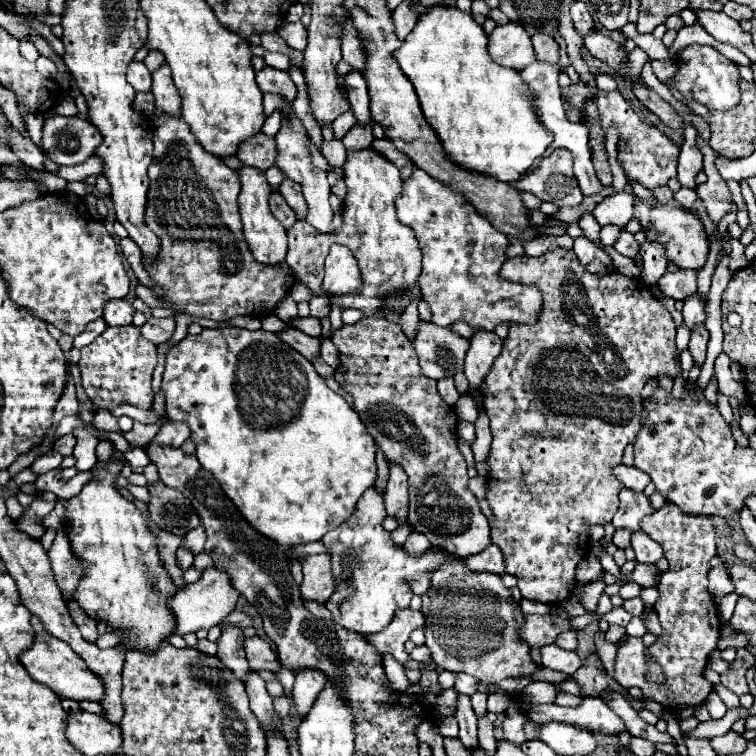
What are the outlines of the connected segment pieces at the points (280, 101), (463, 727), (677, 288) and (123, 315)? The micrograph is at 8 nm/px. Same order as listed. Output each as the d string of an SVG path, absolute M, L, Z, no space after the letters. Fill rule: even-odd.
M273 93L263 94L263 99L264 114L266 114L266 116L270 116L274 110L284 110L284 108L288 106L288 104L286 104L286 100L284 100L282 96Z
M458 694L456 720L458 720L458 724L460 724L460 734L458 734L458 738L462 740L462 744L464 744L468 750L476 750L476 746L478 746L478 736L476 736L478 718L476 718L476 714L474 714L474 710L472 710L470 696L466 696L466 694Z
M676 270L676 272L666 272L658 280L658 288L676 300L684 300L688 294L696 290L696 272L694 270Z
M112 300L112 304L104 304L104 322L108 326L126 326L132 324L134 306L126 300Z

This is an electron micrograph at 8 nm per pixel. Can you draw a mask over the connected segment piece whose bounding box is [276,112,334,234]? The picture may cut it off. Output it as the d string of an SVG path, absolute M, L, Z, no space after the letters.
M288 112L290 116L290 122L282 124L280 132L276 134L276 144L278 144L278 158L276 158L276 166L284 172L286 178L298 182L302 186L302 194L306 198L306 204L308 204L308 212L306 212L306 222L312 224L316 230L322 230L324 234L330 234L330 224L332 224L332 218L334 218L334 212L328 204L328 196L330 196L330 184L326 180L326 172L322 170L316 170L310 162L310 154L308 154L308 148L306 148L306 130L304 126L300 124L300 120Z

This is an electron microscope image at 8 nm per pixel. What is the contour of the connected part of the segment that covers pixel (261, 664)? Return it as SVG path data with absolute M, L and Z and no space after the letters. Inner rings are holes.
M260 636L254 638L246 638L244 642L244 650L246 650L246 658L252 670L270 670L270 672L278 672L284 666L280 664L276 652L272 650L272 646L262 640Z

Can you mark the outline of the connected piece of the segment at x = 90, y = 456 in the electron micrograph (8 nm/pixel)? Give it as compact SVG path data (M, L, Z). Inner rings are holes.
M78 428L74 430L74 436L78 440L76 448L74 448L74 458L76 458L76 470L78 472L84 472L88 468L92 468L96 464L96 444L98 444L98 438L94 438L90 432Z

